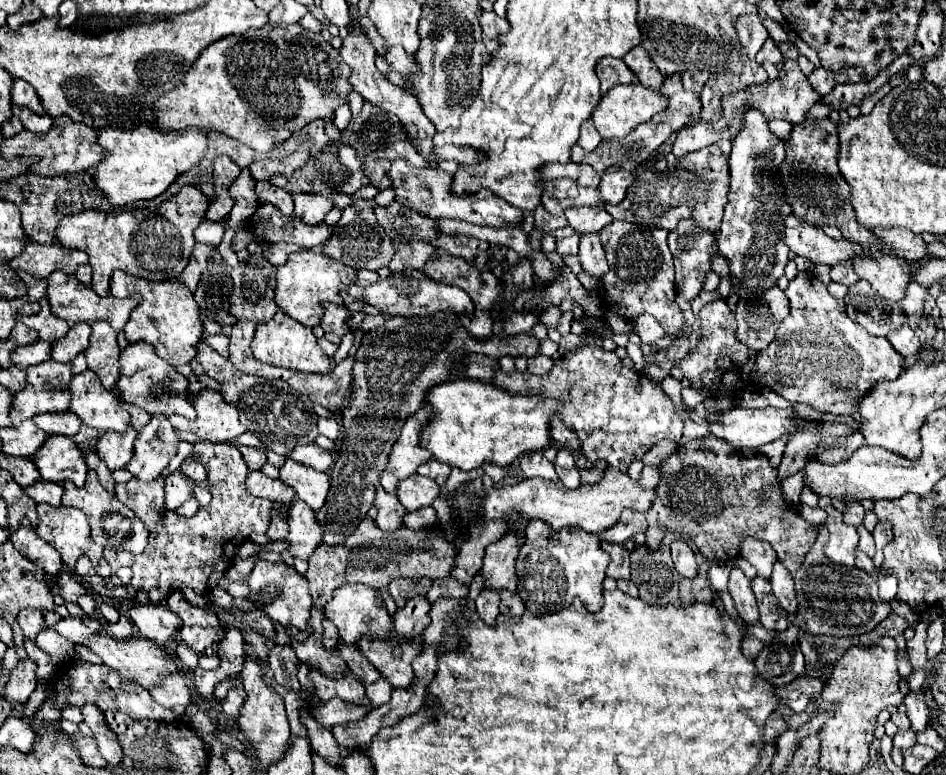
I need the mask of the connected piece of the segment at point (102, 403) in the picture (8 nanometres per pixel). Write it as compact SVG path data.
M92 371L74 375L70 381L70 411L92 429L124 433L130 415L120 407L118 395L104 389Z

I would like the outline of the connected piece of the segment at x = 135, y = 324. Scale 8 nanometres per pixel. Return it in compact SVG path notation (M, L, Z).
M116 271L110 277L110 293L118 299L128 295L142 295L140 305L130 313L130 319L124 327L128 343L146 341L154 347L156 355L168 361L172 367L190 363L196 355L194 345L202 339L202 321L200 309L190 293L190 289L182 281L144 281L140 277L132 277L124 271Z

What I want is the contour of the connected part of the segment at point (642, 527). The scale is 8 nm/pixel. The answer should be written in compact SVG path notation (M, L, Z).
M626 509L622 513L620 521L612 529L608 529L604 533L604 539L606 541L614 541L614 543L624 543L626 539L634 537L640 531L642 533L646 531L646 517L644 517L644 513L636 513L636 511Z

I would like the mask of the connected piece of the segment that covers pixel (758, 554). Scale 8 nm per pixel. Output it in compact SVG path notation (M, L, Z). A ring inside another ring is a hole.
M746 539L742 543L742 553L740 553L748 563L752 563L758 571L760 577L770 579L772 575L772 567L778 561L776 551L772 549L772 545L768 545L766 541L758 541L758 539Z

